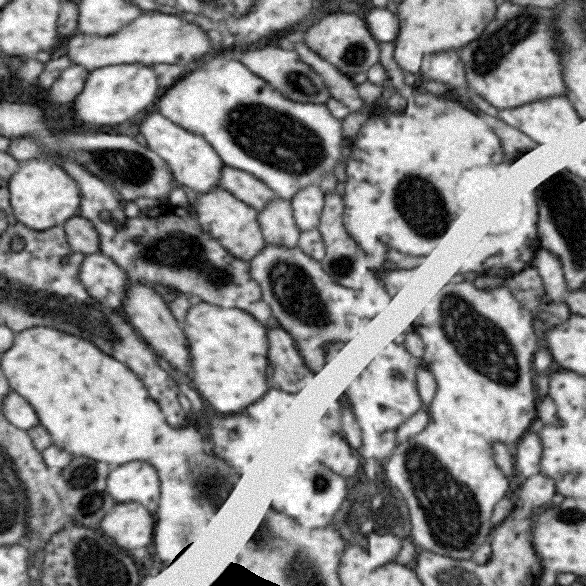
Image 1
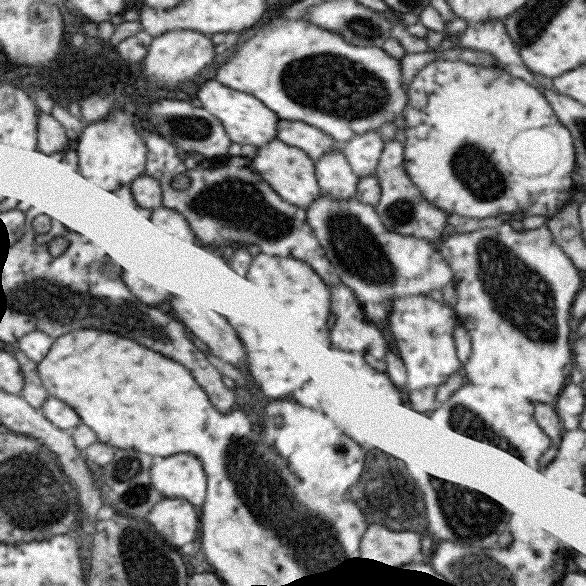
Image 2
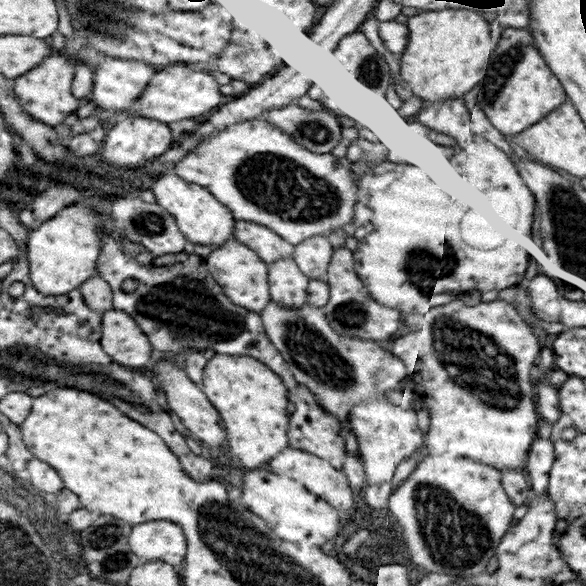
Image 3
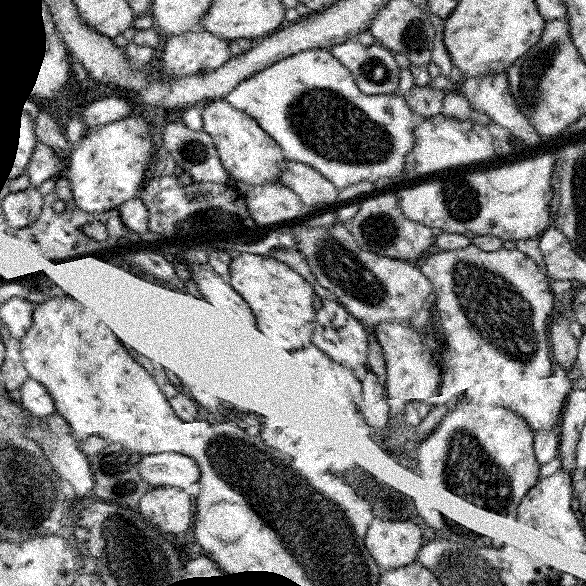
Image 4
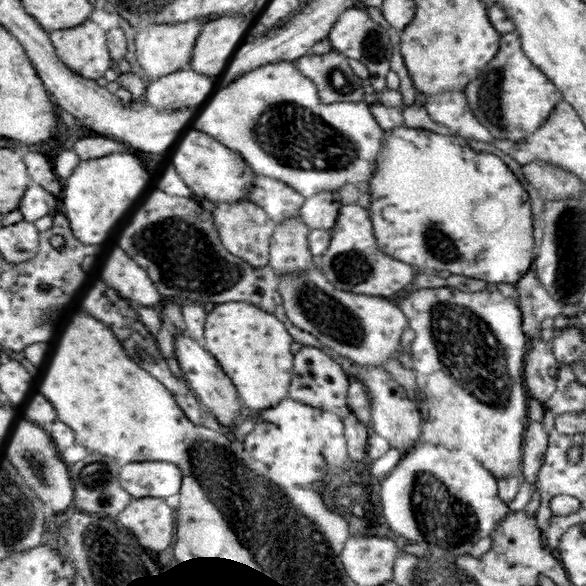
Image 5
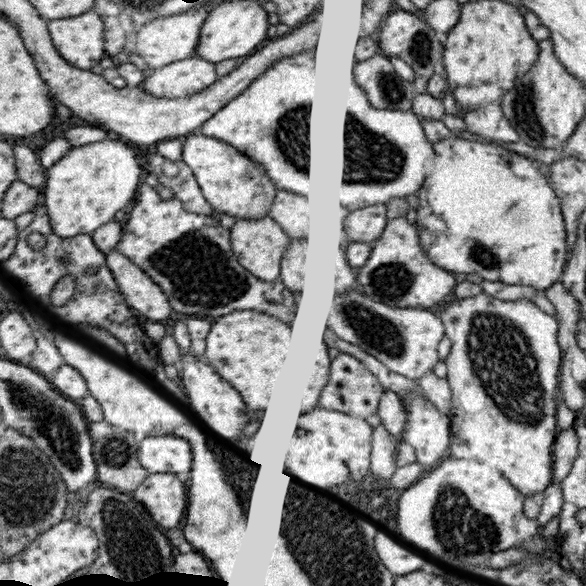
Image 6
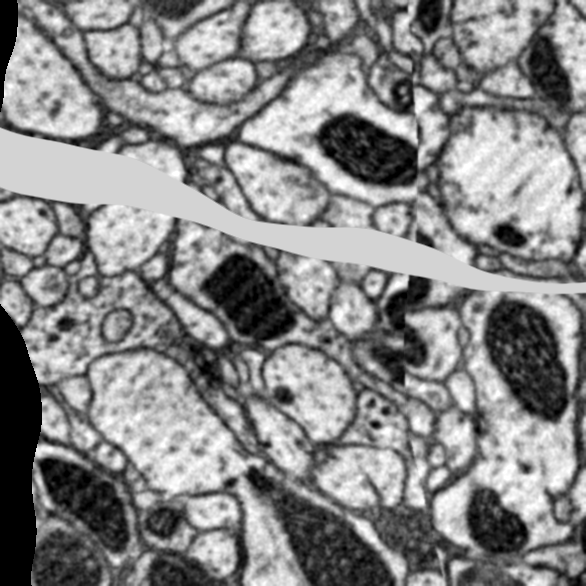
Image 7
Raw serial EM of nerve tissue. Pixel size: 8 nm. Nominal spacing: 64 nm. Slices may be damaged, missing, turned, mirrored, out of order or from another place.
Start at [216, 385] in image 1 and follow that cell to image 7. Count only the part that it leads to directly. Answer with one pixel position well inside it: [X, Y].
[304, 383]

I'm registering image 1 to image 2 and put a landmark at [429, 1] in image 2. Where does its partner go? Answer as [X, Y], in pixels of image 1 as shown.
[379, 61]

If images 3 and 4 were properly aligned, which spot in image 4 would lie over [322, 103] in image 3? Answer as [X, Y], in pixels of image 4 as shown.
[379, 41]

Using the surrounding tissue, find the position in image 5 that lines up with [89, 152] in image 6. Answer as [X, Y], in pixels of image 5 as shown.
[106, 162]

